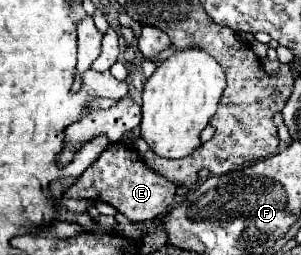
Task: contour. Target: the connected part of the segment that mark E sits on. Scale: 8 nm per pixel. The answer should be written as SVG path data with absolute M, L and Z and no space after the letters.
M115 142L111 144L101 156L81 174L81 178L63 194L63 198L77 198L77 200L97 200L111 204L117 212L127 216L131 222L151 220L159 214L167 212L177 196L177 186L169 184L161 174L151 170L137 150Z

